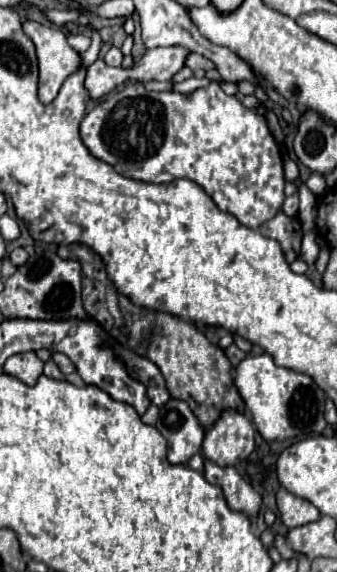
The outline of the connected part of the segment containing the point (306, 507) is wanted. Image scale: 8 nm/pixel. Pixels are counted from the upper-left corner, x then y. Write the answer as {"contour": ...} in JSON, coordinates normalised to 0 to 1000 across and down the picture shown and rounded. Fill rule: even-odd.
{"contour":[[[834,853],[822,860],[822,892],[852,923],[935,913],[953,902],[953,895],[917,874],[899,874],[899,871],[852,860],[846,853]]]}

